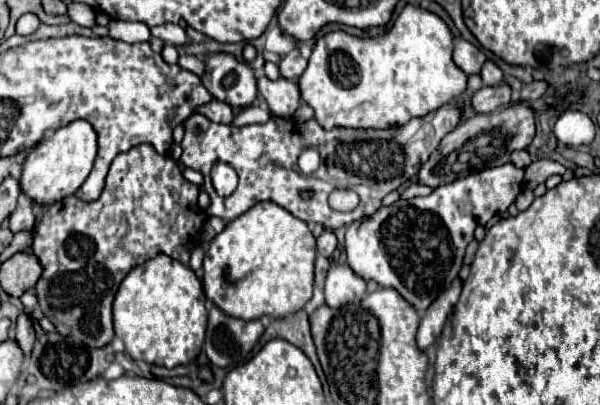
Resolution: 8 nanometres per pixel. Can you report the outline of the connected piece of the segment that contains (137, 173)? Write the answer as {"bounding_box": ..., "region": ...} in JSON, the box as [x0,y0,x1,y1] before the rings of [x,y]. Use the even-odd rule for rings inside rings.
{"bounding_box":[31,144,207,348],"region":[[[141,144],[113,160],[99,200],[83,202],[77,196],[67,196],[65,200],[49,206],[35,230],[31,250],[43,266],[43,274],[35,286],[37,300],[43,314],[55,324],[57,332],[61,336],[77,338],[89,348],[105,348],[113,340],[111,306],[123,278],[139,262],[147,262],[159,252],[179,260],[181,264],[189,262],[195,248],[193,230],[201,230],[207,220],[207,212],[197,204],[197,196],[199,188],[183,178],[175,160],[167,154],[157,154],[157,150],[149,144]]]}

